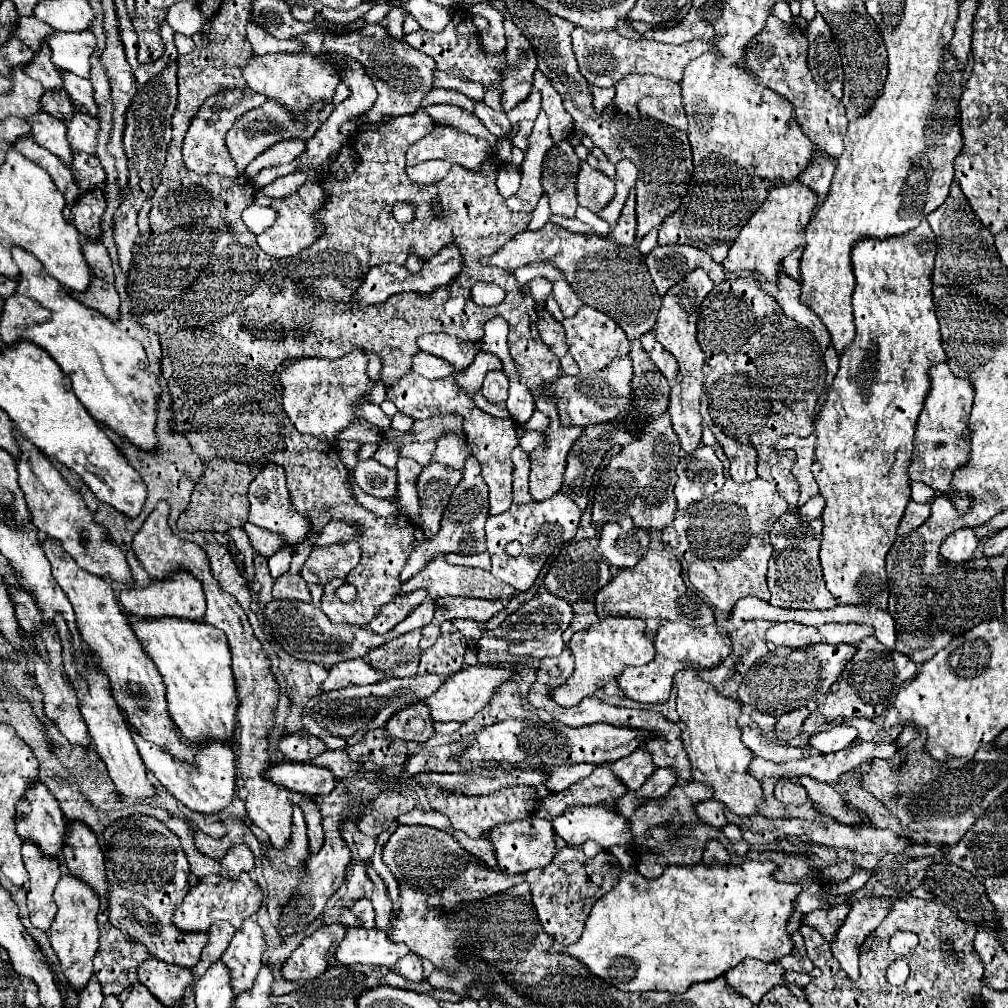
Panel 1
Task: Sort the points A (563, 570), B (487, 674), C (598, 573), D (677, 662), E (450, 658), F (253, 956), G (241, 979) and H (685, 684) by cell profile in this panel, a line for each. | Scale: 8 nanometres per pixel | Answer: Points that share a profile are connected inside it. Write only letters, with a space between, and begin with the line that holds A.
A C
B
D
E
F G
H

